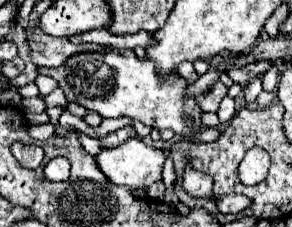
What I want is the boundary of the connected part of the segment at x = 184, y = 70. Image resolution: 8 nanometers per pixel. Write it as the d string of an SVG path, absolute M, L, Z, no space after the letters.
M185 61L178 66L177 73L182 78L185 78L185 80L187 80L190 85L193 84L193 82L195 82L195 80L197 80L197 78L199 77L194 71L193 64L188 61Z

